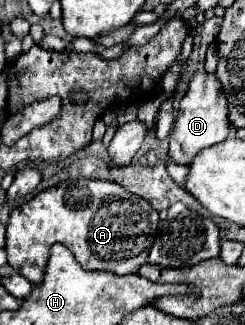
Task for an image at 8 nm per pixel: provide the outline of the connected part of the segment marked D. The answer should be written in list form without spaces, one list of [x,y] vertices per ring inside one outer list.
[[[213,16],[204,23],[199,48],[199,67],[197,67],[195,75],[191,77],[191,81],[189,81],[189,89],[187,89],[185,97],[181,99],[181,103],[179,103],[179,113],[177,113],[177,119],[175,119],[173,129],[169,133],[169,157],[175,163],[181,163],[181,165],[189,165],[193,161],[195,153],[199,153],[199,149],[217,145],[217,143],[225,141],[227,135],[229,135],[229,115],[227,115],[225,87],[215,77],[215,73],[205,71],[205,56],[208,44],[215,41],[222,22],[223,17]]]

